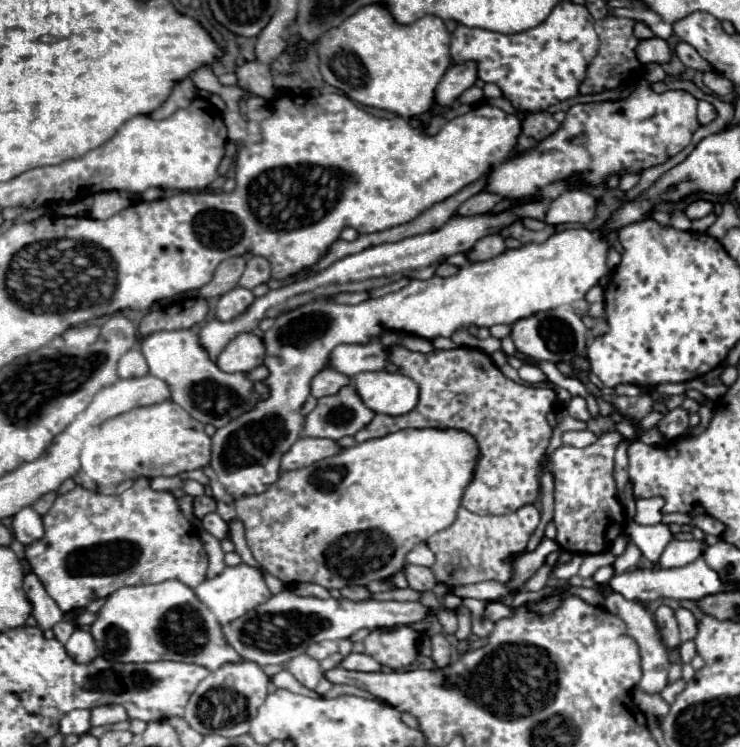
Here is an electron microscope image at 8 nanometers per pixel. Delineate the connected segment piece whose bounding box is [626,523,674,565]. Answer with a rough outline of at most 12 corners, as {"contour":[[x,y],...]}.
{"contour":[[628,525],[628,537],[658,565],[672,541],[668,525]]}

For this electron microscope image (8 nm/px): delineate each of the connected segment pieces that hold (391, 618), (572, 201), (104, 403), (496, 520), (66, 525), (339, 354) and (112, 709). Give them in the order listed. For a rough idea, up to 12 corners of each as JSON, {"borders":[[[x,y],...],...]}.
{"borders":[[[288,589],[224,625],[234,651],[280,665],[362,627],[422,621],[418,601]],[[566,191],[550,205],[546,223],[590,223],[596,199]],[[154,377],[104,387],[84,419],[98,425],[136,407],[170,401]],[[540,513],[476,515],[428,539],[438,583],[506,583]],[[80,485],[26,559],[64,613],[206,579],[172,493]],[[340,345],[330,365],[348,377],[382,371],[388,347]],[[122,705],[94,707],[92,725],[106,727],[126,721]]]}

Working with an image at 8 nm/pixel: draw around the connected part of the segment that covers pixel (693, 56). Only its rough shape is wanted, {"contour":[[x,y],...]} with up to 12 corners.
{"contour":[[688,43],[676,47],[676,57],[690,69],[712,71],[712,65]]}

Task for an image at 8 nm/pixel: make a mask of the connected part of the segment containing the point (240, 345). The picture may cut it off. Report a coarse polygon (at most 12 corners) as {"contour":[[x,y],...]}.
{"contour":[[234,337],[216,365],[224,373],[248,373],[262,365],[262,339]]}

